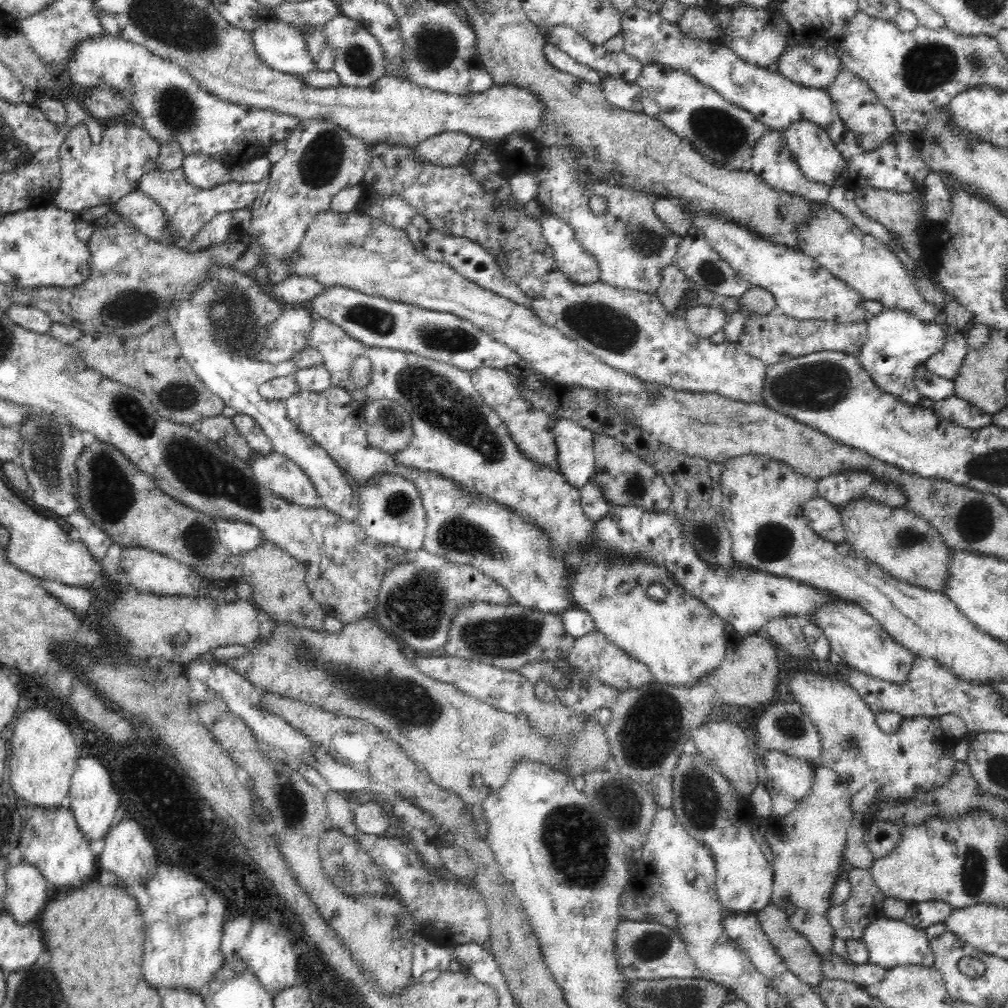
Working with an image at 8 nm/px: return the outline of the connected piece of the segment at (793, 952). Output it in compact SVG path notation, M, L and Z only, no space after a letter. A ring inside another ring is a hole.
M767 905L754 913L761 930L784 959L787 972L794 973L802 982L814 987L822 982L820 957L808 940L788 921L788 915L778 906Z

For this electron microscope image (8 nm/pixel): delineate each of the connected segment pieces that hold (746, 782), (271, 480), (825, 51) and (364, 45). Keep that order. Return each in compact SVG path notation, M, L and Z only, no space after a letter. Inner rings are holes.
M708 722L691 732L691 740L696 750L707 756L709 763L716 772L722 773L732 784L732 787L746 798L759 785L757 765L752 747L752 738L742 727L730 722Z
M275 453L268 456L253 454L250 461L258 484L298 506L318 505L318 495L309 476L292 460Z
M816 36L800 44L786 44L775 67L796 84L825 89L838 74L838 64L841 64L835 52L832 44Z
M339 12L324 24L323 34L334 57L333 70L338 73L342 85L362 88L384 76L385 60L381 45L358 21L350 20Z

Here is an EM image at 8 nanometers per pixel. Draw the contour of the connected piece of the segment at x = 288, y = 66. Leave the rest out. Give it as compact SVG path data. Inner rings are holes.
M270 18L254 31L252 38L258 59L270 69L287 75L302 75L314 70L314 59L296 27Z

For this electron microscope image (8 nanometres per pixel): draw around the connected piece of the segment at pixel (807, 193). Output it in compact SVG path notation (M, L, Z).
M766 131L765 135L762 135L762 138L758 140L754 147L749 169L762 181L766 182L766 185L770 186L770 188L796 194L810 202L826 202L831 188L824 184L810 183L806 180L802 171L800 171L800 167L798 167L798 163L790 157L790 153L786 152L788 150L784 149L784 143L780 139L780 131Z

